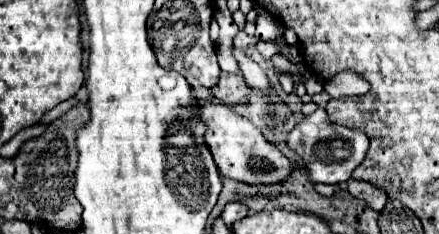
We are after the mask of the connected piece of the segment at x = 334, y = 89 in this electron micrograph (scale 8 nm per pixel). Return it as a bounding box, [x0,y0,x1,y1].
[325,71,369,98]

